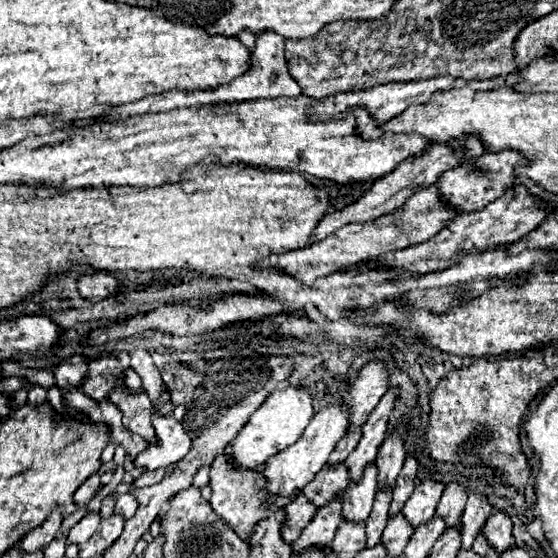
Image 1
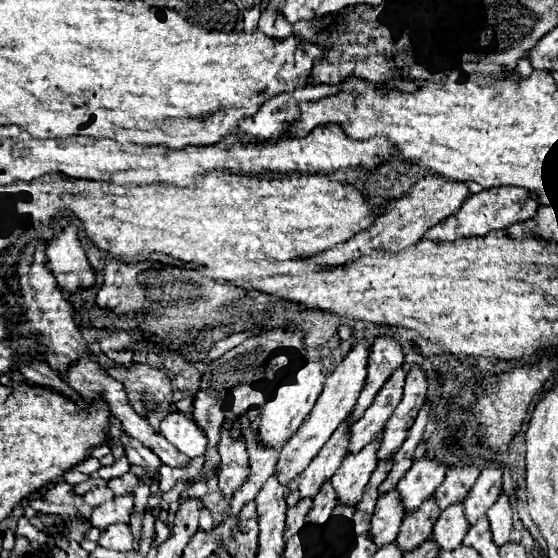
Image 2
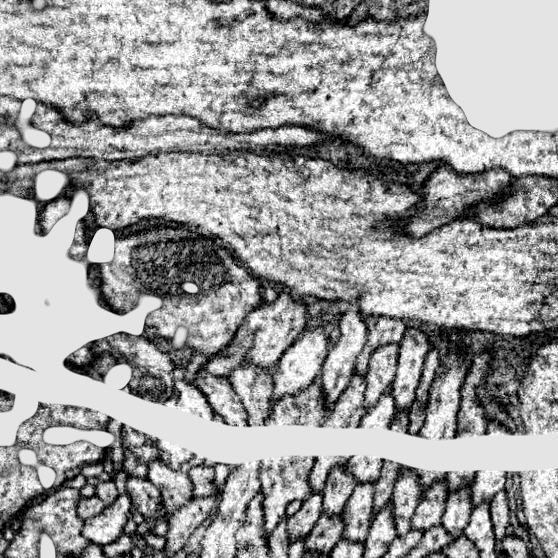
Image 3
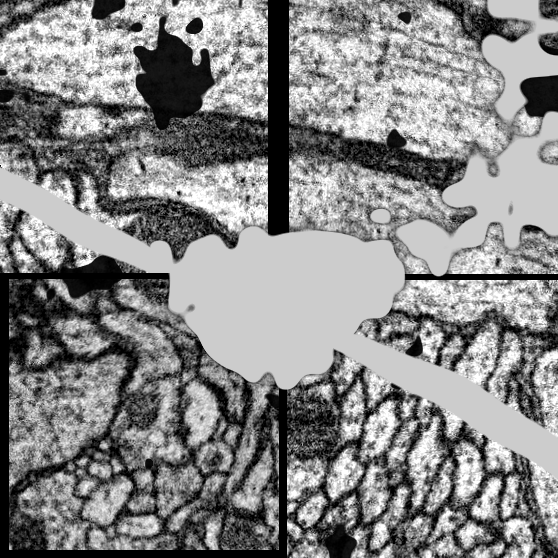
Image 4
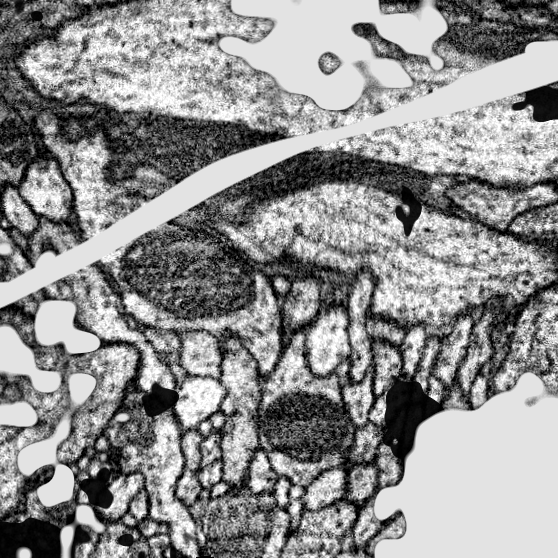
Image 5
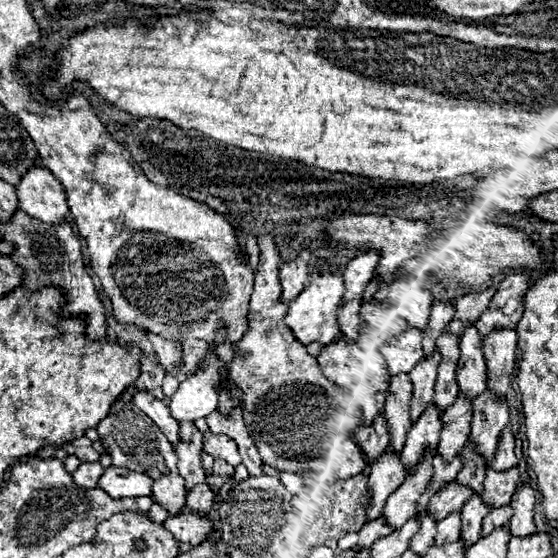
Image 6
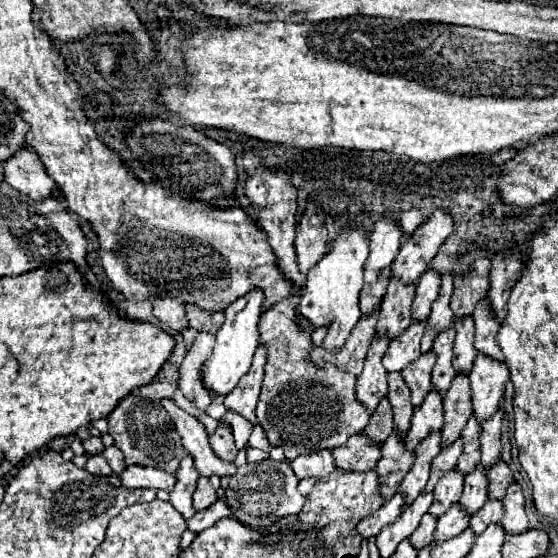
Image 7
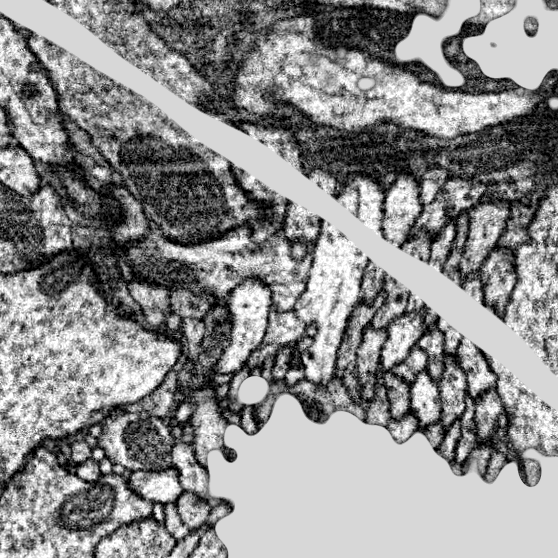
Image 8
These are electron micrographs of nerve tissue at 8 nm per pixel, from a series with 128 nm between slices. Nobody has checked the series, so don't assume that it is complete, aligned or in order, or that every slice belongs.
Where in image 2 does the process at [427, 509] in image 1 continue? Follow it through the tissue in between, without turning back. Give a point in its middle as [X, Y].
[421, 482]

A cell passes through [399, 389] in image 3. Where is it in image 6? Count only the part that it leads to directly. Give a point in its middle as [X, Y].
[415, 311]

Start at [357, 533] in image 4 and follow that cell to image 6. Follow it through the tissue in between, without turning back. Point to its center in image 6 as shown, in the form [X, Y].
[388, 473]

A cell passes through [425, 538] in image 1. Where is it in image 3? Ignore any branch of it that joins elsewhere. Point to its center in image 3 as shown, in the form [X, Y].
[429, 514]

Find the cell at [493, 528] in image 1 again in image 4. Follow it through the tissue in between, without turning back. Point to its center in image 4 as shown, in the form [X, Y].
[509, 497]

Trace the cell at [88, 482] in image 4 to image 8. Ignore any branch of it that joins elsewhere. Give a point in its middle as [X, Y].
[89, 472]

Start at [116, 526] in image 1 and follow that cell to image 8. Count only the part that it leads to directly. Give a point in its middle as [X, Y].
[166, 488]

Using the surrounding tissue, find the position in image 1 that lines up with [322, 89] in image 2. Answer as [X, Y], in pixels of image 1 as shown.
[318, 97]

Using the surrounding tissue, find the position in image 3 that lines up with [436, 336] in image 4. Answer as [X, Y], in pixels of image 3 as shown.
[419, 329]

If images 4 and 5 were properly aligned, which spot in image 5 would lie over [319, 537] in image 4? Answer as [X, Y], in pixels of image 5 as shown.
[322, 525]

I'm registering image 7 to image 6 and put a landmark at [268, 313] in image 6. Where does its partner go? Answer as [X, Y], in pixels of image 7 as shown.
[286, 302]

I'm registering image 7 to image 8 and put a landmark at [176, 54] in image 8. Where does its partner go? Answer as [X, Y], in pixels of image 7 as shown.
[173, 59]

